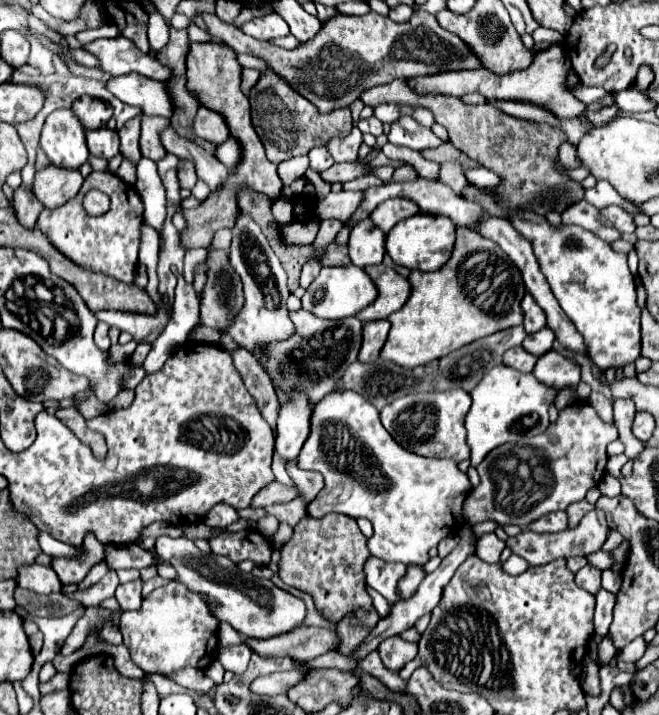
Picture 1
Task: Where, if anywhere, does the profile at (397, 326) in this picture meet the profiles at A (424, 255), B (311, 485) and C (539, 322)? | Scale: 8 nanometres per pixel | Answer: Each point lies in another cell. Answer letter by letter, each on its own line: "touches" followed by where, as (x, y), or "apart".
A: touches (446, 260)
B: apart
C: touches (522, 308)

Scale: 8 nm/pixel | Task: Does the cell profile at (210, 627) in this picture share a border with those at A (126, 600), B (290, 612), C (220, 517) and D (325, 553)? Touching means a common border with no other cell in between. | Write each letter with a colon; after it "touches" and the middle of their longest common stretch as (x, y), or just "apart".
A: touches (134, 609)
B: touches (203, 596)
C: apart
D: apart

